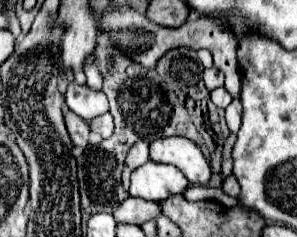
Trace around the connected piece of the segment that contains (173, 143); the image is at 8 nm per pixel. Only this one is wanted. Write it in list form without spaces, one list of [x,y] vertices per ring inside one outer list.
[[[171,136],[151,142],[151,160],[179,168],[191,184],[205,186],[211,178],[211,168],[203,152],[189,138]]]

